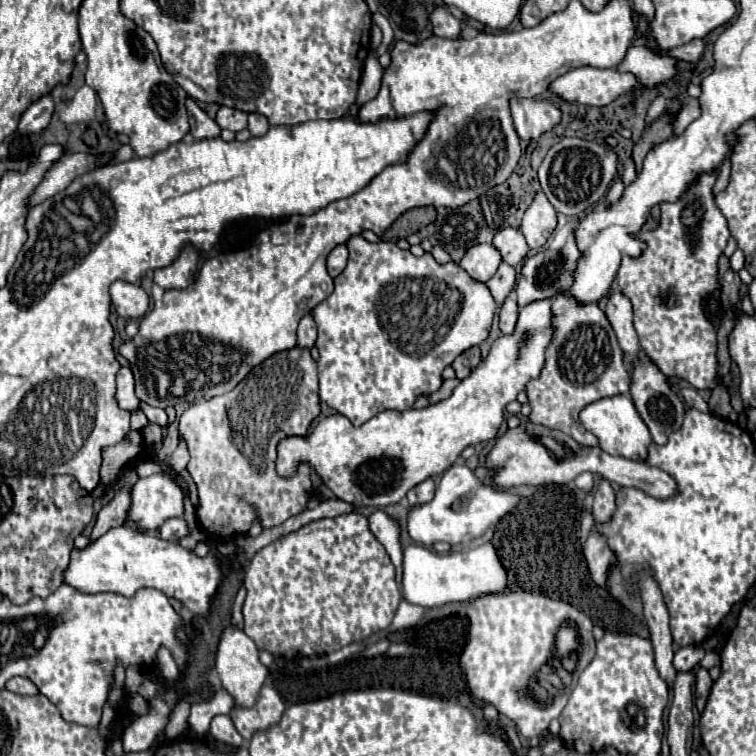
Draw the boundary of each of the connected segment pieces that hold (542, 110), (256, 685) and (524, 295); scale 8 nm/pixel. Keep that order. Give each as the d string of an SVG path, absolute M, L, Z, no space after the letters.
M513 98L511 116L517 134L525 140L539 138L543 132L549 132L561 120L561 112L551 102L529 98Z
M227 628L221 634L219 650L217 650L217 660L215 660L215 670L219 674L219 680L223 688L233 696L237 708L251 708L257 702L257 696L261 692L261 686L267 678L267 668L259 662L259 650L253 644L253 640L235 628Z
M571 228L571 234L569 234L569 238L561 250L557 250L557 252L541 250L535 256L527 258L523 268L521 268L519 282L517 282L519 308L523 308L531 302L537 302L537 300L553 300L561 294L569 296L569 288L573 286L573 272L577 272L577 260L581 260L581 250L577 248L575 228Z

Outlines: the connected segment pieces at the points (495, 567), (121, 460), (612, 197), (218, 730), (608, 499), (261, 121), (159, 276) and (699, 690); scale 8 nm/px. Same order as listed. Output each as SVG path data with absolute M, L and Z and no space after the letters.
M491 542L457 554L439 554L419 544L411 544L403 552L403 598L419 606L435 608L451 602L473 600L483 594L497 594L507 588L507 582L507 570Z
M129 432L129 436L103 450L103 466L101 466L101 480L105 480L107 484L111 484L117 474L123 470L125 464L129 464L139 452L143 450L143 438L139 432Z
M617 178L617 180L613 182L613 186L609 188L609 192L607 192L607 196L605 196L605 200L603 200L603 206L617 204L617 200L621 200L621 196L623 196L623 190L625 190L625 186L623 186L621 178Z
M229 714L215 716L215 718L211 720L209 734L211 734L215 740L225 742L225 744L231 744L231 746L241 746L241 744L243 744L243 738L241 738L241 734L237 732L237 728L233 728L233 720L231 720Z
M599 478L599 486L595 488L593 516L597 522L605 522L613 516L613 510L615 510L615 492L611 488L611 482L605 478Z
M251 112L249 114L249 130L251 130L251 136L263 136L269 130L269 122L265 120L265 116Z
M185 244L185 248L179 252L179 256L165 268L155 270L155 284L161 288L187 288L197 274L197 262L199 252L193 248L193 244Z
M699 668L697 682L695 682L695 706L699 712L705 710L705 702L707 702L707 696L711 692L711 686L713 686L713 680L711 680L709 672L705 668Z

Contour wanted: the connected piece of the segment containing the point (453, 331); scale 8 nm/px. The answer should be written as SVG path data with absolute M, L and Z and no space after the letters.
M363 236L347 240L349 262L335 278L335 290L313 310L319 330L319 396L321 400L347 416L353 426L361 426L385 410L411 410L421 394L433 394L443 382L443 370L471 346L479 346L491 330L495 300L483 282L467 276L457 264L437 264L431 254L415 258L395 242L367 242Z

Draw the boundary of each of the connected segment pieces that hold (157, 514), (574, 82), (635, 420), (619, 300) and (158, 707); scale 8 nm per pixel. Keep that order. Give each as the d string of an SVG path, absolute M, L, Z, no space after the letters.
M153 474L149 478L139 478L131 490L131 508L127 512L127 526L129 520L137 526L139 532L153 532L161 528L161 524L169 518L183 514L183 490L173 480L165 478L163 474Z
M583 66L571 70L549 86L549 92L557 94L565 102L579 102L587 106L605 106L617 96L629 92L637 84L633 74L621 74L613 68L601 70L593 66Z
M613 396L613 398L601 398L589 406L585 406L579 414L581 424L593 432L599 438L599 446L611 454L611 456L623 456L629 460L645 460L647 448L651 444L651 434L637 414L633 402L629 396Z
M615 290L613 294L609 294L607 298L607 306L605 306L605 314L619 338L619 346L625 352L625 364L629 366L631 360L639 354L639 340L637 340L637 332L633 328L633 312L631 312L631 304L629 298L625 294L621 294L619 290Z
M161 698L153 700L151 706L153 706L153 710L147 716L139 716L125 730L125 736L123 736L123 752L125 754L147 750L155 742L159 730L167 724L169 706Z

